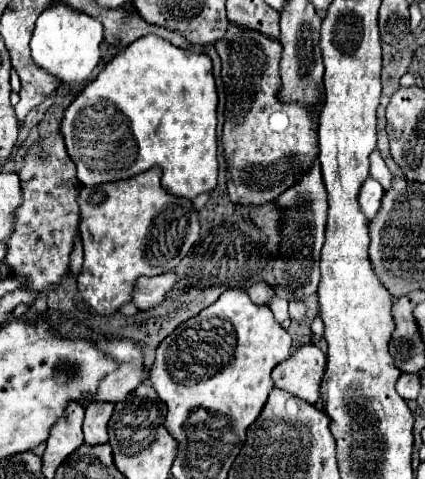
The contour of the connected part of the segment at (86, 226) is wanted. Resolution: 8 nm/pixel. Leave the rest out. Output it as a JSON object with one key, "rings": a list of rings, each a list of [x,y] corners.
{"rings":[[[154,167],[136,177],[102,183],[96,187],[82,187],[78,195],[80,205],[80,235],[84,245],[84,263],[80,275],[76,277],[78,291],[82,297],[100,313],[114,315],[124,303],[132,301],[132,289],[138,277],[154,277],[174,269],[190,251],[190,247],[200,237],[198,211],[192,207],[190,199],[170,195],[160,185],[160,169]]]}

